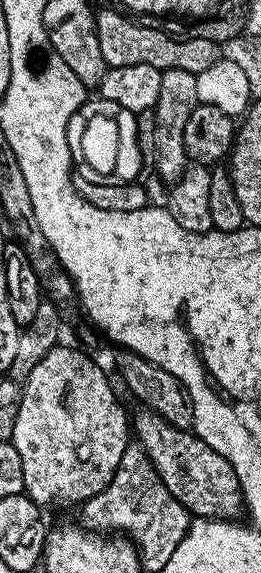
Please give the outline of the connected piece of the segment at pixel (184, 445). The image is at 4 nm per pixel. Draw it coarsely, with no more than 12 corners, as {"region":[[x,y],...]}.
{"region":[[140,409],[130,431],[162,485],[201,519],[231,520],[240,482],[199,434]]}

